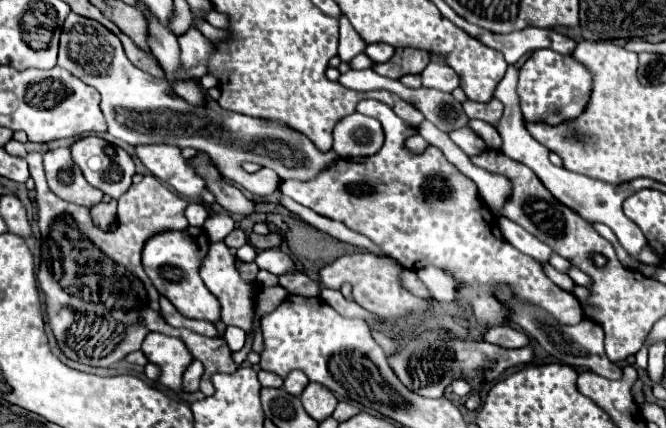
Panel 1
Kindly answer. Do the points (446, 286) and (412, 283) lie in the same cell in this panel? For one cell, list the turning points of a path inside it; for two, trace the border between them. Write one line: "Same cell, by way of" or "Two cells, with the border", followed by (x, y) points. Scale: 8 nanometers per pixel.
Two cells, with the border (417, 272), (420, 281), (424, 283), (426, 289), (428, 289), (428, 291), (431, 293), (431, 298)

